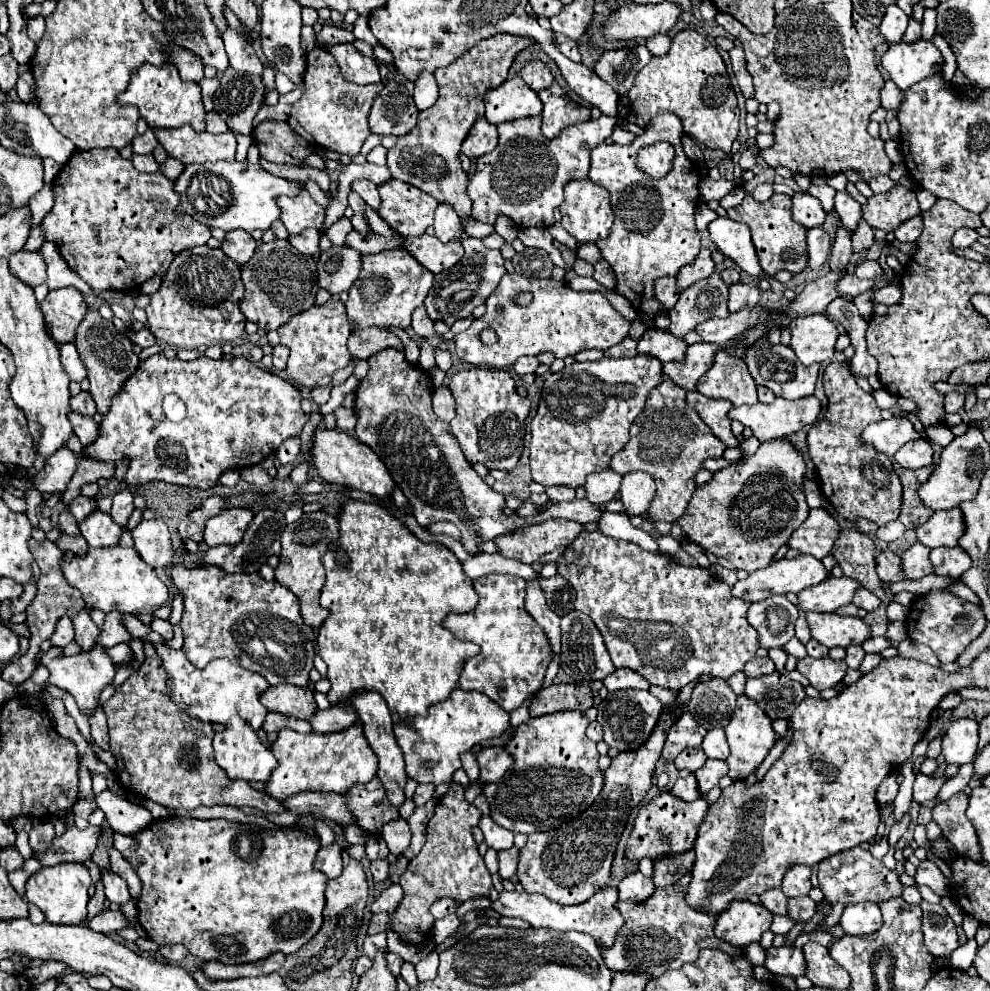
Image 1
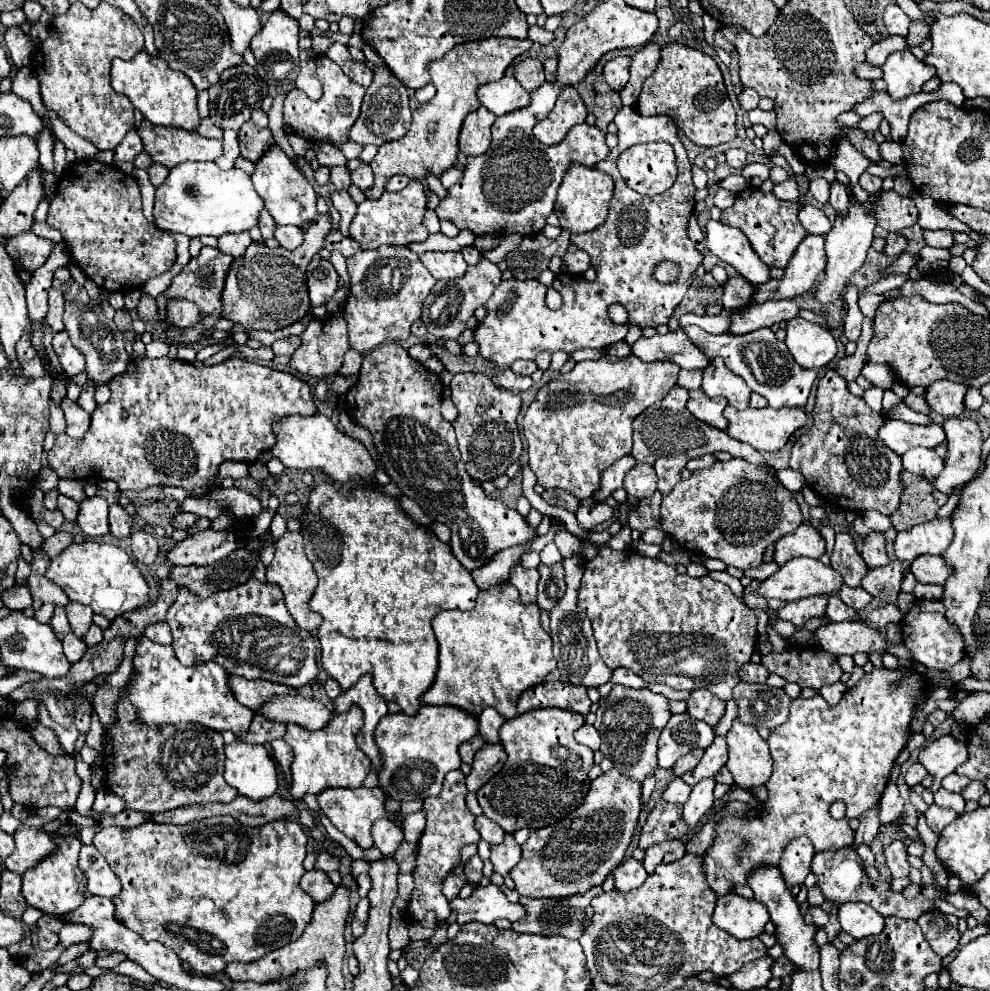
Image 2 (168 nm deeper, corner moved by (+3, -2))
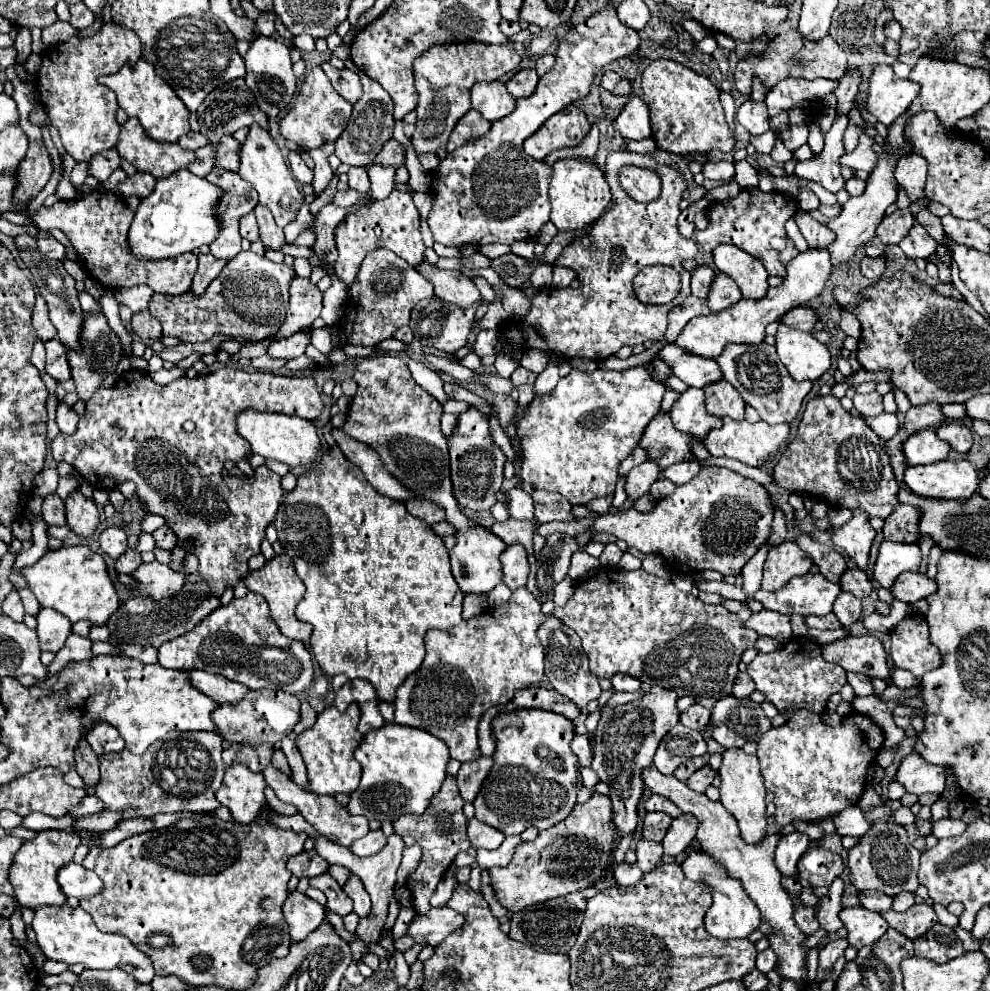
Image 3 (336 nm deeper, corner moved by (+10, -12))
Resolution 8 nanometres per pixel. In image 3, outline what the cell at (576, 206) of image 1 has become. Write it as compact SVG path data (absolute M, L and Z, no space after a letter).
M559 159L553 165L553 177L549 187L551 199L551 223L559 231L579 231L589 227L609 205L611 193L603 177L603 171L581 159Z

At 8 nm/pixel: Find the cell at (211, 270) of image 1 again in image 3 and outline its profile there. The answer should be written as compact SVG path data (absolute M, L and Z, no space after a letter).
M211 253L199 255L199 267L197 267L197 273L195 273L193 283L191 283L191 293L195 293L197 297L203 295L205 289L209 287L209 283L221 273L223 267L225 267L225 261L215 259Z

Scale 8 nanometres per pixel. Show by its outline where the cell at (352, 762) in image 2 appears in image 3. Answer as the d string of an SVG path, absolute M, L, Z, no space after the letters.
M351 703L347 711L339 713L335 707L327 707L319 717L317 723L309 729L305 729L297 737L297 749L307 765L307 791L317 795L339 795L339 793L353 793L359 785L361 777L361 765L353 757L353 751L357 749L357 743L361 743L361 733L357 731L359 723L359 711L357 703Z

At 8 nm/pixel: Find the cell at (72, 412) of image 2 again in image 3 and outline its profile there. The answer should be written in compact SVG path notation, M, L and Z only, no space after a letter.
M61 401L57 405L57 425L59 425L61 433L63 435L73 435L77 431L77 423L79 423L79 415Z

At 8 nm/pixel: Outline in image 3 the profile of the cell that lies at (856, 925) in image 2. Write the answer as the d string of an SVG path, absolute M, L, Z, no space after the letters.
M865 907L841 909L839 919L843 921L843 925L847 929L849 945L853 945L857 949L875 943L889 929L889 925L885 923L885 919L879 913L869 911Z

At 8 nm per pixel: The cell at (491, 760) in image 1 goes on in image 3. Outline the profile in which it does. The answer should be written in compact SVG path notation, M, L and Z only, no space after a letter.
M481 757L473 763L463 763L459 773L457 773L457 783L459 783L459 793L465 801L473 801L487 777L487 773L493 767L493 757Z

